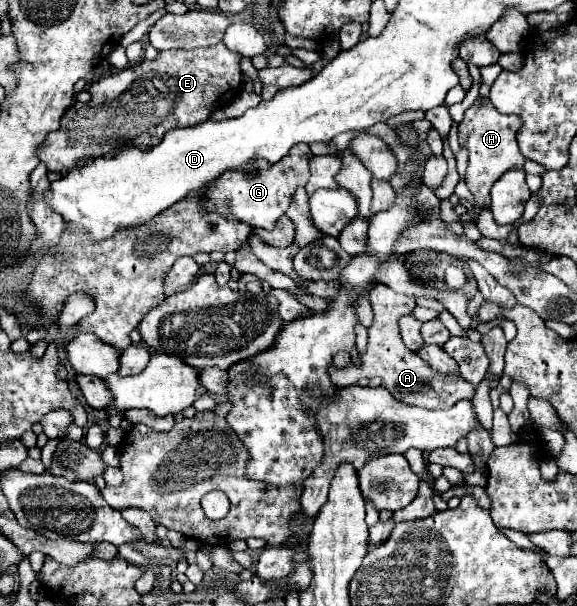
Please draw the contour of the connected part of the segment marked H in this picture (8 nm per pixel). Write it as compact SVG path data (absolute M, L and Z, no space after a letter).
M475 100L475 104L465 112L459 124L459 144L469 150L469 166L465 174L467 188L475 196L479 206L487 206L491 186L509 170L521 170L525 156L517 146L517 132L521 130L521 120L515 114L501 114L491 106L491 100Z

